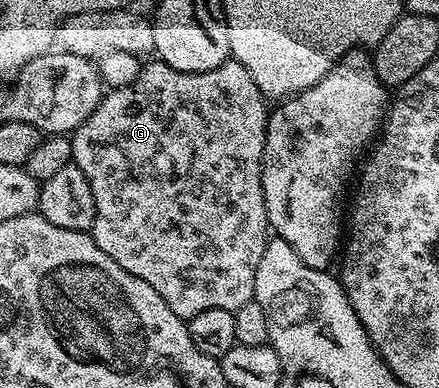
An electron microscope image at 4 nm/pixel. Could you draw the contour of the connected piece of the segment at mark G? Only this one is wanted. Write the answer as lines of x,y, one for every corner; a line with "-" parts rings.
156,58
150,59
142,67
141,73
131,82
131,86
110,88
102,95
99,106
71,134
73,142
73,163
79,170
83,170
83,178
87,178
87,186
91,186
91,198
95,198
95,222
91,235
99,250
107,254
127,274
147,282
175,315
183,321
189,321
195,314
203,314
203,310
227,310
234,312
243,302
253,299
255,290
255,270
259,270
259,258
263,258
263,250
267,243
267,235
271,225
269,215
265,209
265,195
261,181
261,155
265,149
265,128
269,124
267,98
255,86
255,78
247,74
247,66
243,66
235,59
223,61
215,70
202,72
184,72
167,66

